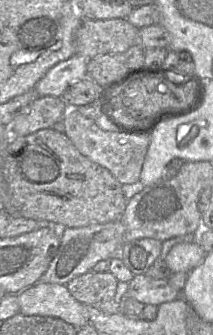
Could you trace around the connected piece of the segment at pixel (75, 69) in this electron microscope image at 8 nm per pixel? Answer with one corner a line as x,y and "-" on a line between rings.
74,54
50,68
34,89
41,97
61,97
71,83
86,76
88,62
86,57

